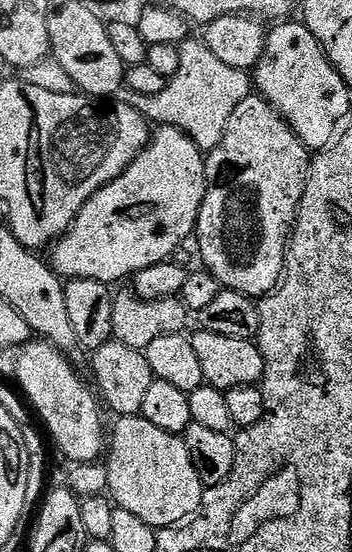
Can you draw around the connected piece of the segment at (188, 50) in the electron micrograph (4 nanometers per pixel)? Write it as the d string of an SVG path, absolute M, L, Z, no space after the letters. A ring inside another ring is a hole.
M187 38L178 45L178 73L159 94L141 95L127 90L121 98L124 103L143 113L150 123L181 129L192 138L197 148L208 152L219 144L228 118L239 102L251 94L253 84L244 69L228 66L211 53L202 39L193 39Z

